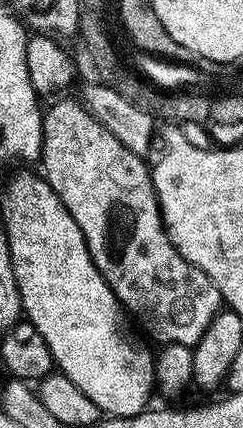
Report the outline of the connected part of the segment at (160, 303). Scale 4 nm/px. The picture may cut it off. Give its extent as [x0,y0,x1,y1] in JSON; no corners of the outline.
[42,99,221,346]

